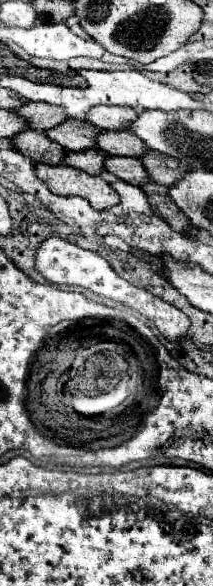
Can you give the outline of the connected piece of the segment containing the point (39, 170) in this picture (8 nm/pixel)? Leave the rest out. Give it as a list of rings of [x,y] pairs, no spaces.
[[[37,164],[35,174],[41,182],[47,184],[47,188],[53,194],[59,196],[81,196],[89,200],[89,204],[95,210],[105,210],[117,204],[119,196],[111,190],[111,186],[99,178],[89,176],[85,172],[79,172],[71,166],[49,166],[49,164]]]

